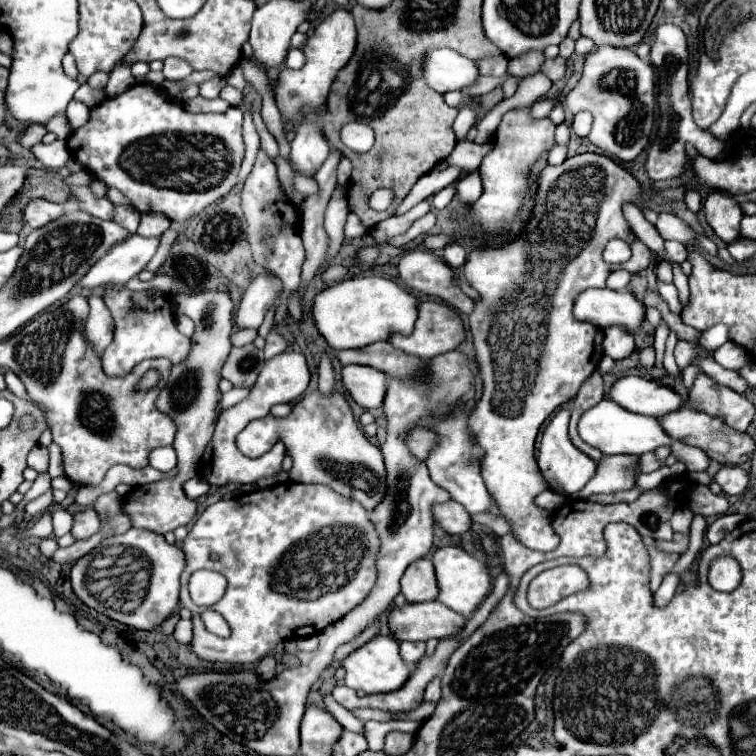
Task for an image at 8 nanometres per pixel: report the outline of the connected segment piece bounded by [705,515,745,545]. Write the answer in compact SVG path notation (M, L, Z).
M723 515L723 517L717 517L709 527L707 527L707 533L705 537L709 539L711 545L719 543L729 531L733 531L745 517L743 515Z

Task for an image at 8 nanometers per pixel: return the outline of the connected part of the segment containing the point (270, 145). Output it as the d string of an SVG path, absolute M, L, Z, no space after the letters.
M253 111L252 118L260 137L260 146L267 153L271 160L279 156L279 146L275 138L269 133L263 122L260 112Z

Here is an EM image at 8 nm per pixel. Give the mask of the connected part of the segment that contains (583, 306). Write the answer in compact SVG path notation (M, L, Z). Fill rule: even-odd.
M585 289L573 303L573 317L595 327L619 325L623 329L639 329L645 317L645 307L629 291Z

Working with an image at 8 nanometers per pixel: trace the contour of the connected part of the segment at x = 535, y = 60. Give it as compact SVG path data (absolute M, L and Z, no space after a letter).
M527 51L519 57L509 59L509 73L515 77L527 77L531 73L537 73L545 55L541 51Z

